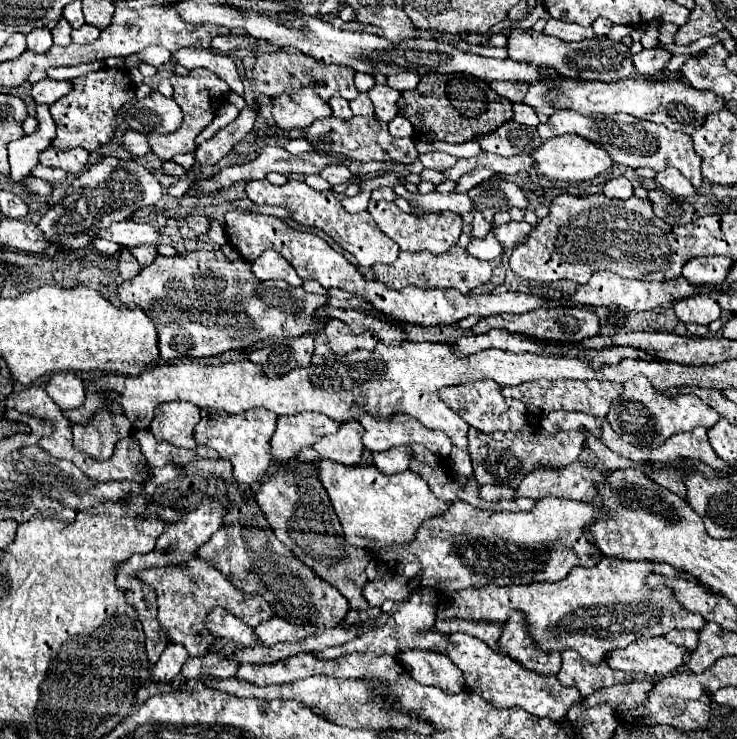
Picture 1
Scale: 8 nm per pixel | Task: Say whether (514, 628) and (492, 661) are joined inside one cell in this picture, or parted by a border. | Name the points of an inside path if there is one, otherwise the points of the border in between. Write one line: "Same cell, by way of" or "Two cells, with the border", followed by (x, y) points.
Two cells, with the border (501, 652), (513, 658), (513, 660), (522, 664), (531, 672), (536, 672), (543, 676), (557, 675)

